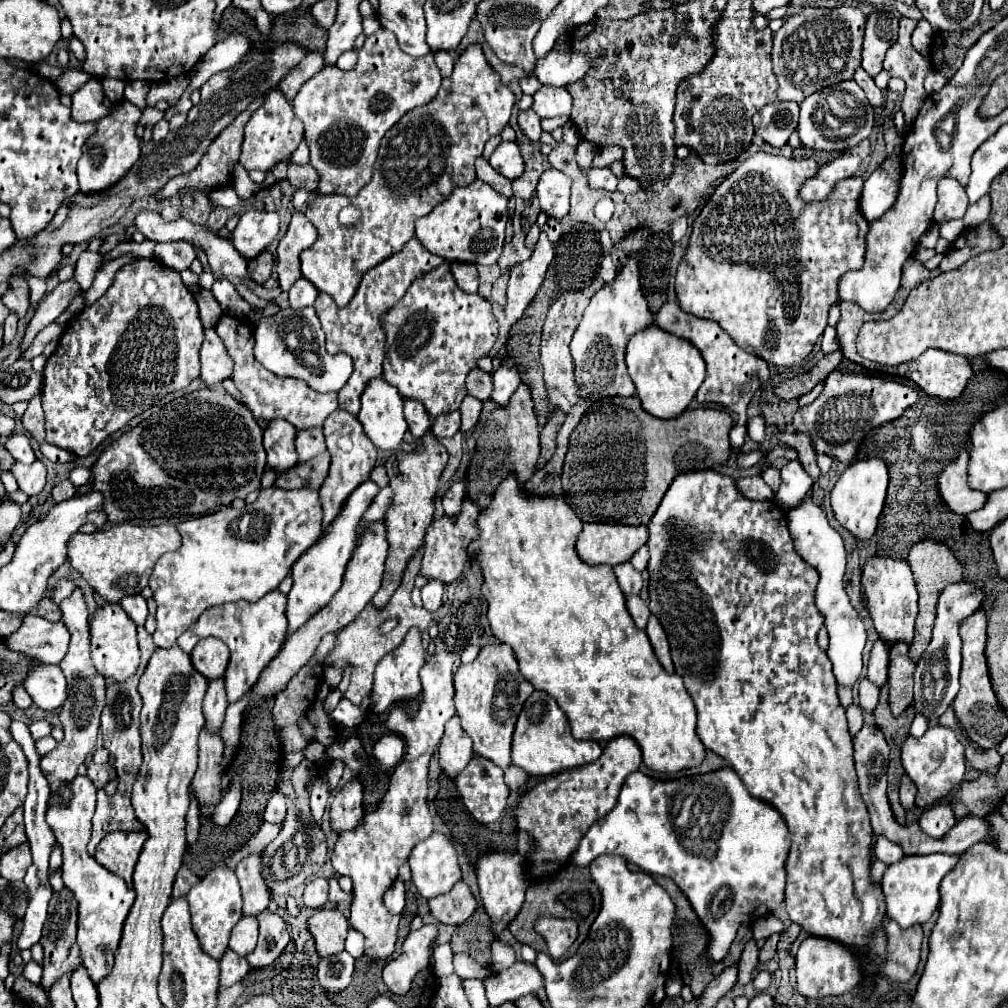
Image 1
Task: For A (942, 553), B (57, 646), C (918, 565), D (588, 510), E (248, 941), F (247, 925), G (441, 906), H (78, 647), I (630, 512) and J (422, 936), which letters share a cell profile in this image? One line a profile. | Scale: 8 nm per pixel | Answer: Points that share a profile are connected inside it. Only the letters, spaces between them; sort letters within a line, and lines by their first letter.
A C
B
D I
E F
G
H
J

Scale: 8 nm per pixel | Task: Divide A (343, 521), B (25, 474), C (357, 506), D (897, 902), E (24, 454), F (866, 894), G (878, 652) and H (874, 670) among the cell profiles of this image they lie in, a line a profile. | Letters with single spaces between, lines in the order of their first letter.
A C
B
D
E
F
G H

